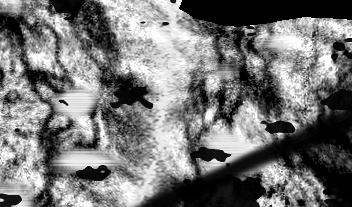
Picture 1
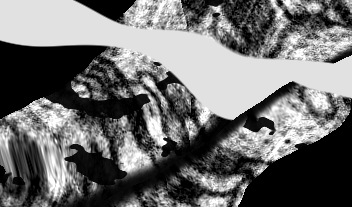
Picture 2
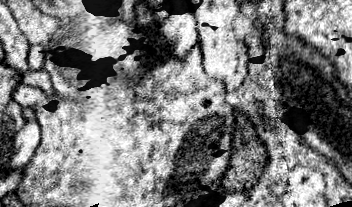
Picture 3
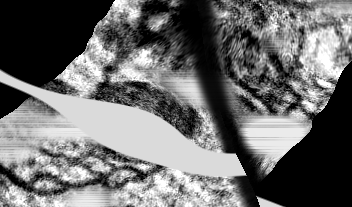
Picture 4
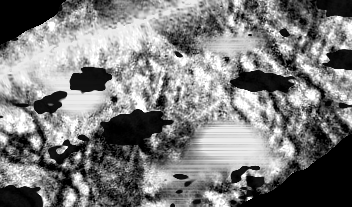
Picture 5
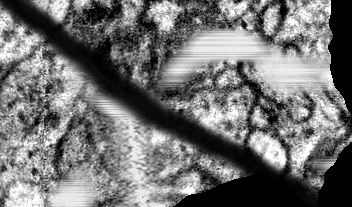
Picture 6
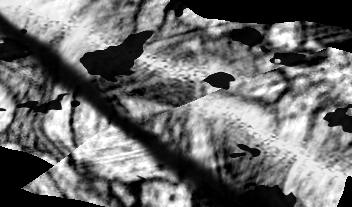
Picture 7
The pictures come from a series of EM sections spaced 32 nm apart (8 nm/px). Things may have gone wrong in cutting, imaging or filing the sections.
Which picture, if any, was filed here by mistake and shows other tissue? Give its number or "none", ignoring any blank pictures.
7

